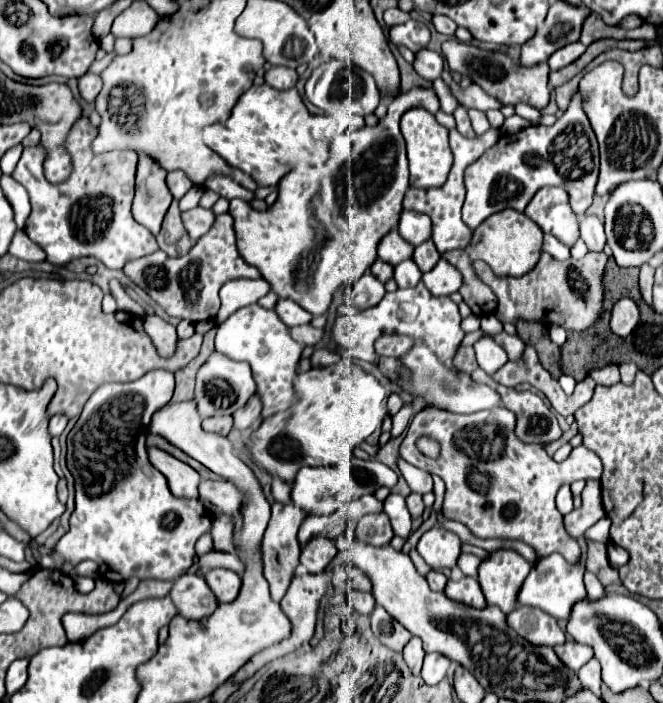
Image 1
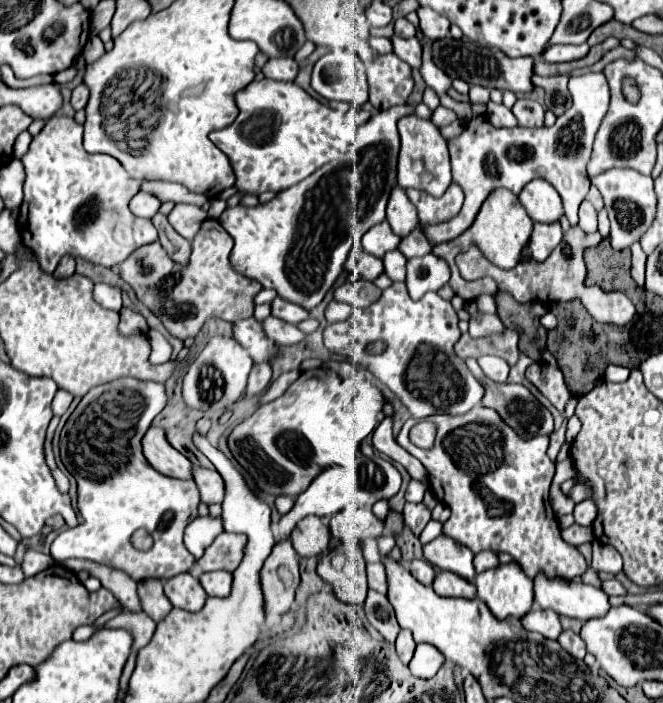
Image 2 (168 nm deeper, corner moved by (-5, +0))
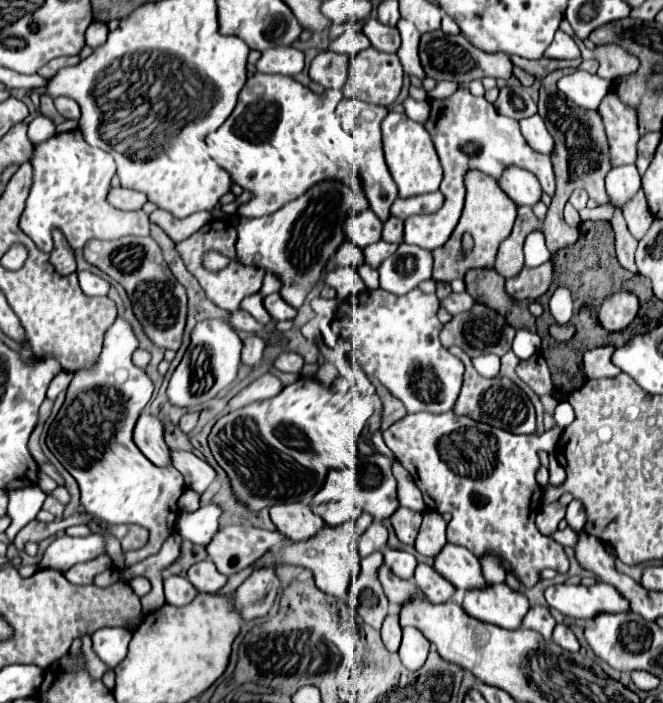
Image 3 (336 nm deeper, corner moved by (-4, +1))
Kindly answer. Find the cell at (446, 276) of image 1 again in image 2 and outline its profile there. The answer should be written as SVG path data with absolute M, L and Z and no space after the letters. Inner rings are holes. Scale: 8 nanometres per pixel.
M434 254L408 258L406 260L406 288L412 300L422 298L428 290L436 292L450 280L450 268L446 260L440 260Z

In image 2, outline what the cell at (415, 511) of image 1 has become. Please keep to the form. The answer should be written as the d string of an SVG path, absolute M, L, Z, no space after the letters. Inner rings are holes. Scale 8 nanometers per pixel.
M408 502L402 510L402 518L404 518L404 524L412 530L412 534L418 536L430 520L430 510L424 504L410 504Z

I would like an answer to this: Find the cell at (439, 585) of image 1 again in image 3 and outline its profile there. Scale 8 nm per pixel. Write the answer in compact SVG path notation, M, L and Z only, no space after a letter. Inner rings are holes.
M383 547L383 555L385 555L385 563L391 565L391 569L403 577L403 579L413 579L415 567L417 567L417 559L411 553L405 551L395 551L395 549L387 549Z

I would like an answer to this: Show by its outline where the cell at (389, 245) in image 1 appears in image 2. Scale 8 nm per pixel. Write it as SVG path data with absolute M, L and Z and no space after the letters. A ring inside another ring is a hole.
M380 222L376 226L372 226L362 238L360 238L360 248L372 256L384 256L384 252L396 250L400 244L400 236L396 236L388 222Z

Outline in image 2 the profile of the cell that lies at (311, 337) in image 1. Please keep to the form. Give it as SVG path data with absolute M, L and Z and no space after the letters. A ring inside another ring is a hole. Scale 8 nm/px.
M268 316L262 320L264 322L264 332L268 332L268 338L270 340L276 340L276 344L298 344L300 340L304 340L304 332L300 332L294 324L288 324L288 322L282 322L274 316Z

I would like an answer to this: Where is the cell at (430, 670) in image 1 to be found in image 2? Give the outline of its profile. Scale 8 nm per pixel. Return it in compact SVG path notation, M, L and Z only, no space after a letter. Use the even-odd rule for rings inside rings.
M416 644L416 652L408 664L416 678L432 678L444 664L444 656L432 644Z

